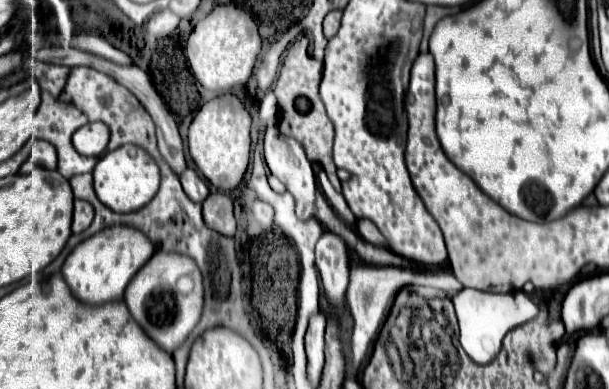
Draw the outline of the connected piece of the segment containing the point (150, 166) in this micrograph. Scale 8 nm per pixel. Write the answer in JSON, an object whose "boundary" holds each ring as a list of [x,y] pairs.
{"boundary":[[[123,145],[115,151],[105,153],[99,163],[93,169],[93,179],[95,179],[95,193],[103,205],[117,213],[131,213],[135,209],[145,207],[157,193],[159,189],[159,167],[155,159],[141,149],[139,145]]]}

